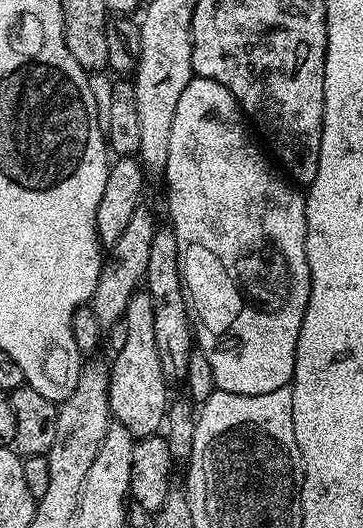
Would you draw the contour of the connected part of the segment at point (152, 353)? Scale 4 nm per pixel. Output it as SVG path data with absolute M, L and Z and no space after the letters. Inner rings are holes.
M137 292L129 300L123 313L126 339L121 350L114 352L109 362L111 383L107 389L111 417L121 423L131 437L138 440L150 434L159 434L167 417L169 380L161 368L161 356L157 356L157 339L153 332L153 300L145 292Z

